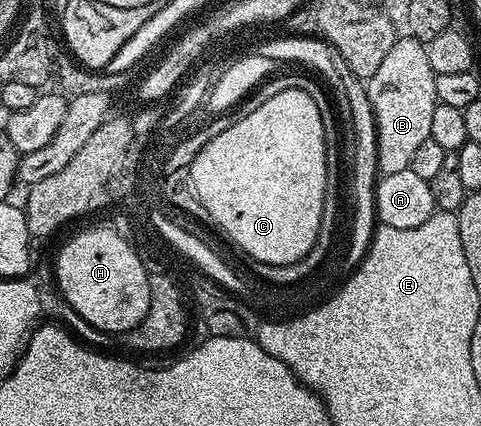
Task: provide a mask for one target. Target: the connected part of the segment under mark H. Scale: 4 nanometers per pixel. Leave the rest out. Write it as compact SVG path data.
M88 231L88 236L73 234L65 241L56 255L56 269L54 268L54 282L66 303L69 303L81 317L105 333L132 331L144 320L150 309L150 281L149 268L144 268L145 260L135 251L129 250L120 243L120 239L104 235L101 231Z

